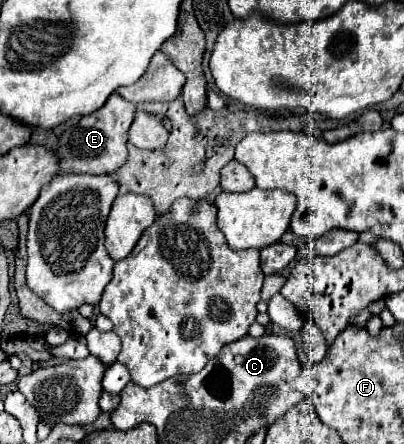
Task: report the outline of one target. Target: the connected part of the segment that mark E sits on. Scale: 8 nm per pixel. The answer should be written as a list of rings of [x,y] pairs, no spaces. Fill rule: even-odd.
[[[117,92],[105,102],[99,112],[83,116],[77,126],[69,128],[59,140],[57,152],[61,156],[59,174],[111,174],[127,160],[127,132],[135,118],[135,104],[127,102]]]

